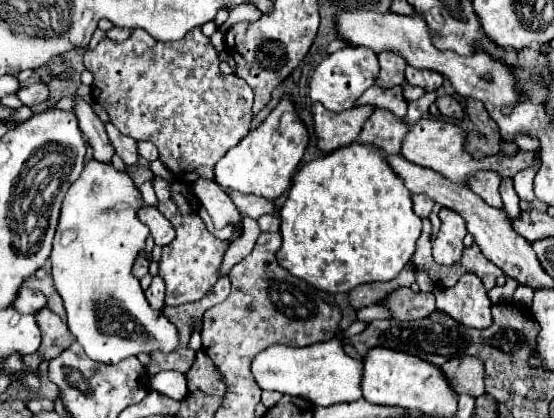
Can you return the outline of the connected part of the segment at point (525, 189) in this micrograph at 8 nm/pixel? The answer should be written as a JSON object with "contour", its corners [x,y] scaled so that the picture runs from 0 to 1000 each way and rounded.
{"contour":[[[966,397],[948,402],[948,407],[937,407],[937,411],[930,416],[926,445],[930,459],[933,459],[933,469],[937,469],[940,478],[958,483],[958,478],[966,474],[966,464],[962,464],[962,426],[966,426],[966,416],[969,416]]]}

